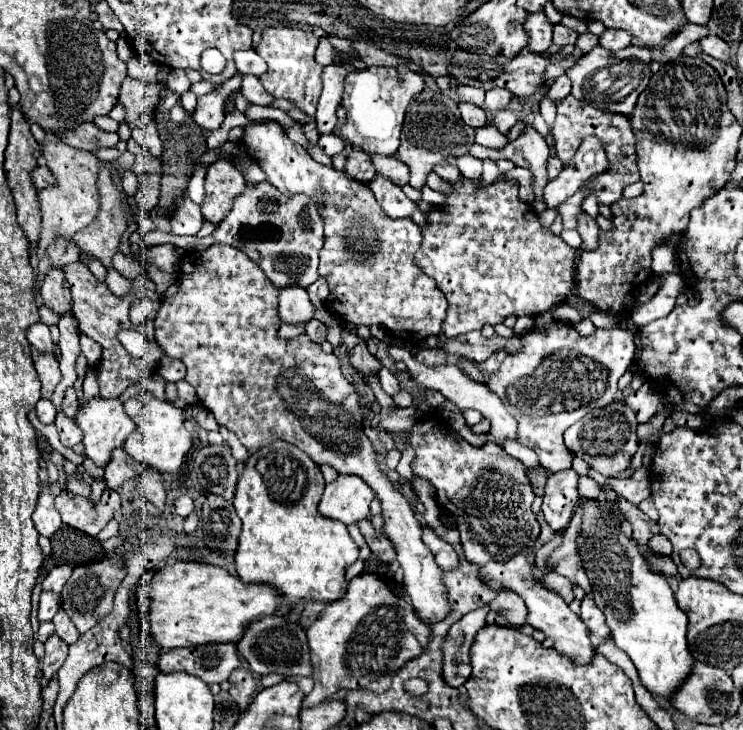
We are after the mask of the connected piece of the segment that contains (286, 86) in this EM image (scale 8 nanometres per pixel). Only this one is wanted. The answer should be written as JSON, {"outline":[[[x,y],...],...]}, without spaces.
{"outline":[[[268,26],[262,32],[262,40],[256,46],[256,52],[266,60],[268,72],[260,76],[262,86],[274,98],[286,98],[306,116],[314,116],[318,98],[322,92],[322,66],[314,60],[318,38],[310,32],[286,26]]]}

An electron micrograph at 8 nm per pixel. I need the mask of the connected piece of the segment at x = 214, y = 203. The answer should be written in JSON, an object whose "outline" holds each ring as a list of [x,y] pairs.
{"outline":[[[218,160],[206,172],[206,198],[202,202],[202,216],[220,224],[232,210],[236,196],[244,194],[244,176],[226,160]]]}

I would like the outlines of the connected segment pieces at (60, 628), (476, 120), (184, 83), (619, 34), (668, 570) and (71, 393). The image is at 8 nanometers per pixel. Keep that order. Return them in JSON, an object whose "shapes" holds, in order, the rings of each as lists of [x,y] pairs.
{"shapes":[[[[60,610],[52,622],[54,622],[54,626],[56,626],[56,634],[58,634],[66,644],[76,642],[76,638],[80,636],[78,630],[76,630],[76,626],[72,624],[72,620],[68,618],[68,614],[66,614],[64,610]]],[[[458,102],[458,110],[460,110],[460,116],[462,120],[472,126],[472,128],[482,128],[486,126],[486,114],[482,108],[470,104],[470,102]]],[[[172,70],[172,72],[168,74],[166,88],[168,88],[168,90],[174,90],[176,94],[184,94],[184,92],[190,88],[190,80],[188,80],[186,72],[184,72],[184,70]]],[[[606,30],[600,36],[600,46],[604,46],[606,50],[622,50],[628,48],[632,44],[632,36],[624,30]]],[[[650,554],[648,556],[648,562],[652,566],[652,570],[664,574],[664,576],[676,576],[678,570],[676,570],[676,564],[672,562],[672,558],[662,558],[662,556],[654,556]]],[[[68,388],[66,390],[64,402],[62,402],[62,412],[66,416],[74,416],[78,412],[78,398],[76,398],[76,390],[74,388]]]]}

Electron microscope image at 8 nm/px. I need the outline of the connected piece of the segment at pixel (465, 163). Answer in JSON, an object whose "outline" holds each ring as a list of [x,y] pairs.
{"outline":[[[464,154],[460,158],[456,158],[456,168],[460,170],[460,174],[464,178],[470,178],[470,180],[476,180],[480,178],[482,174],[482,162],[470,154]]]}

